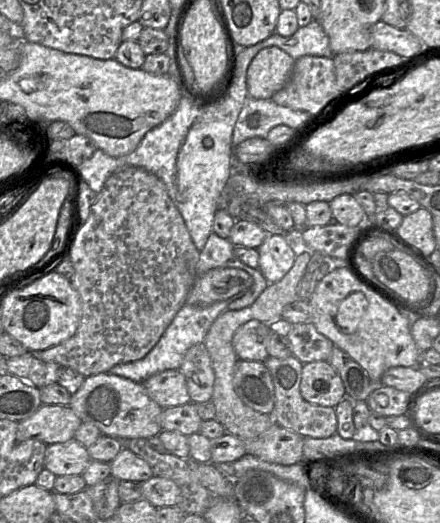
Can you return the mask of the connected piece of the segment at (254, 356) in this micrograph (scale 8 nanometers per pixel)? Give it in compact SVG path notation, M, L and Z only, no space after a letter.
M250 320L234 334L232 344L239 360L265 362L269 358L266 337L270 333L269 324Z

